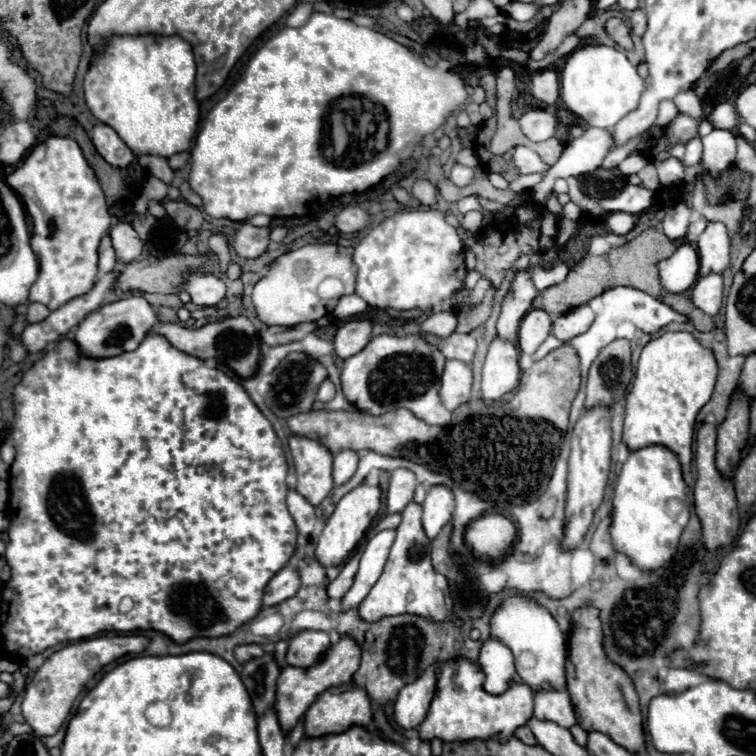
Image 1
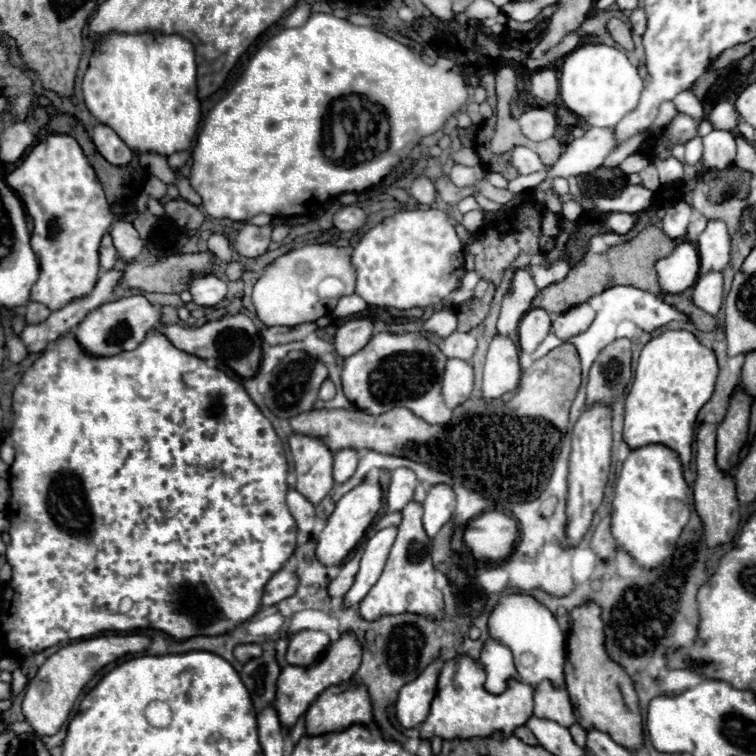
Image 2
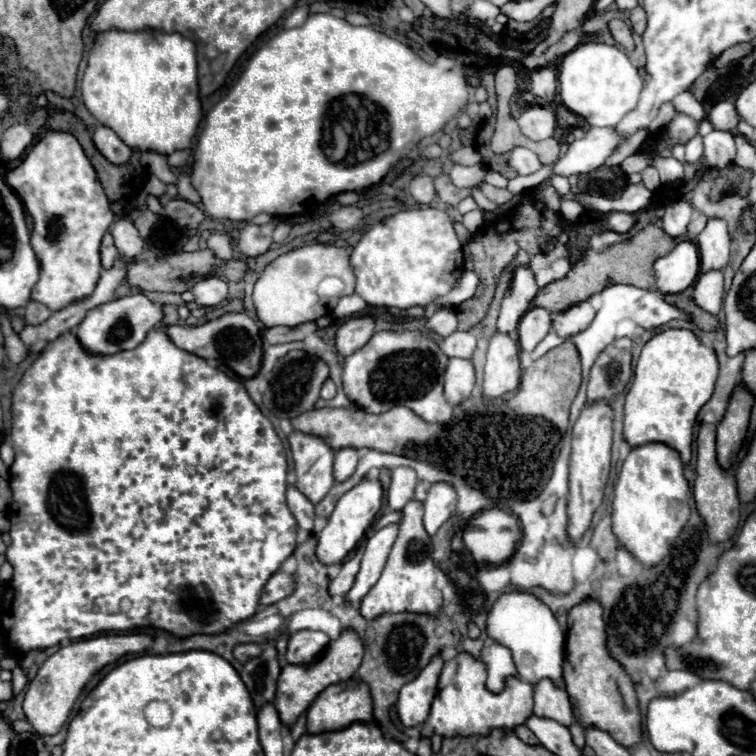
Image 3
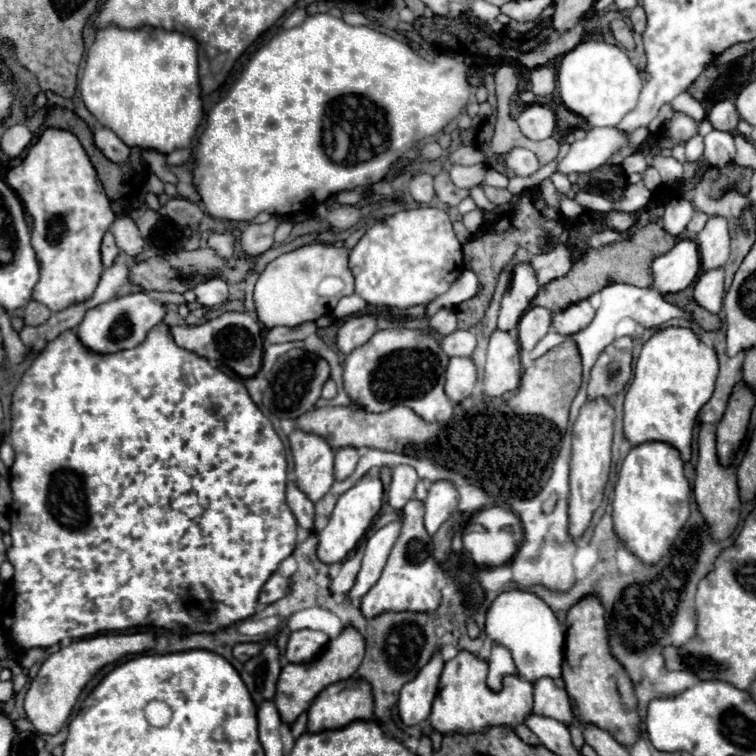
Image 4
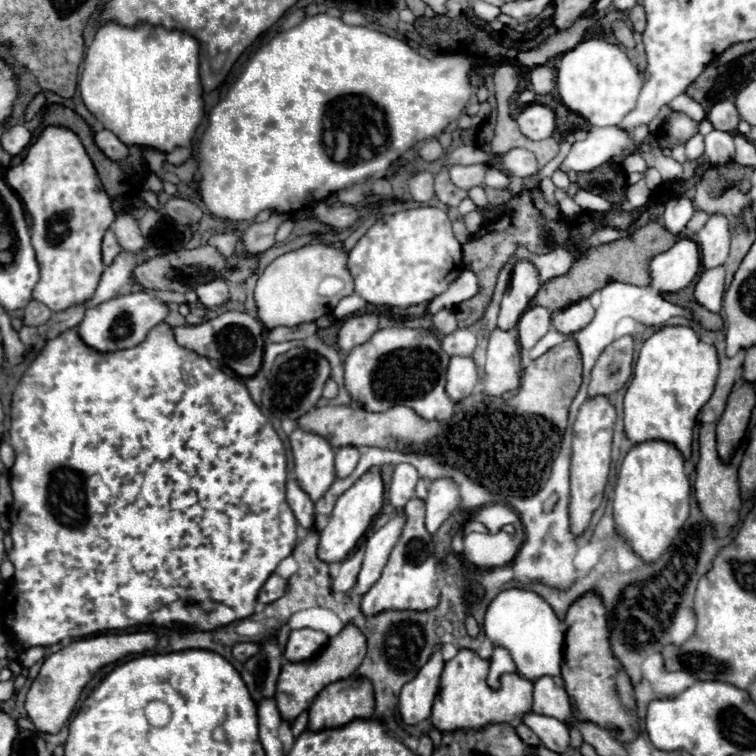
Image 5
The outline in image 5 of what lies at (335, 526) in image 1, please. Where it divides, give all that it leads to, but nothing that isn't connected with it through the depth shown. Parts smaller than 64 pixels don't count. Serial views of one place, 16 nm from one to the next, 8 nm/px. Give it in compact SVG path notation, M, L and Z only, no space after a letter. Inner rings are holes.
M366 472L364 476L360 476L358 482L336 500L328 526L320 532L320 546L318 546L320 560L324 560L328 564L342 562L352 552L356 542L362 538L362 534L370 526L372 518L380 512L382 502L384 502L384 484L382 484L380 472Z

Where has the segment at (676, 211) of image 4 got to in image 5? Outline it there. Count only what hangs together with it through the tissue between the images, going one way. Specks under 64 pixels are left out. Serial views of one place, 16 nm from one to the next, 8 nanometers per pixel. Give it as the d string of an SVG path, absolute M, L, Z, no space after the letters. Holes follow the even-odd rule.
M676 196L666 202L666 212L662 216L662 222L672 234L680 234L686 228L692 214L694 214L692 200L686 196Z

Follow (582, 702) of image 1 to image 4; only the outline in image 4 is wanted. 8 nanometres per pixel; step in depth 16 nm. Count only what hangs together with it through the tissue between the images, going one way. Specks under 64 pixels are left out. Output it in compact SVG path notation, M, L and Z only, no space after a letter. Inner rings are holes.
M588 594L578 600L566 616L566 660L562 666L562 680L564 688L572 700L574 716L582 724L596 724L608 730L620 744L628 746L638 740L638 714L624 708L616 680L618 674L624 670L620 662L612 656L608 646L608 630L604 620L604 606L602 602Z

